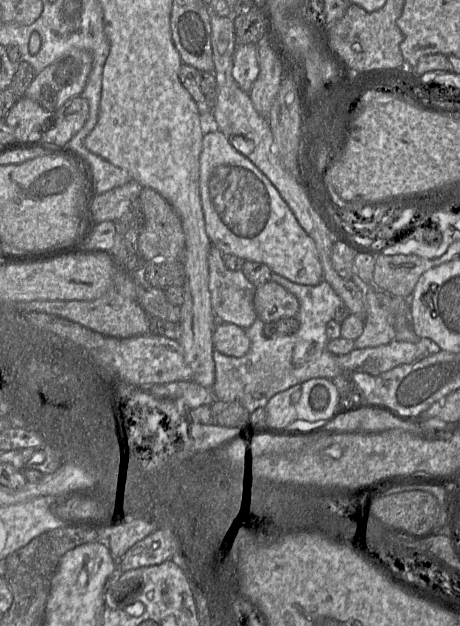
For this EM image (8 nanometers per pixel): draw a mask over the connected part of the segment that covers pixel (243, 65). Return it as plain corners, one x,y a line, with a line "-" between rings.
257,44
238,45
234,53
232,75
239,87
249,93
259,73

